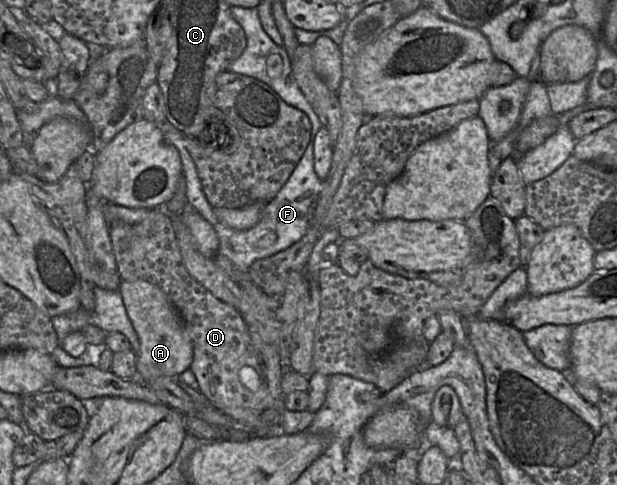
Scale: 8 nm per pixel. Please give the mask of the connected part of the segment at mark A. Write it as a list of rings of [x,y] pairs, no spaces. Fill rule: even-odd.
[[[143,280],[122,281],[118,291],[139,341],[136,372],[132,377],[134,382],[146,385],[157,377],[177,377],[188,370],[193,361],[193,345],[176,308],[165,293]]]

